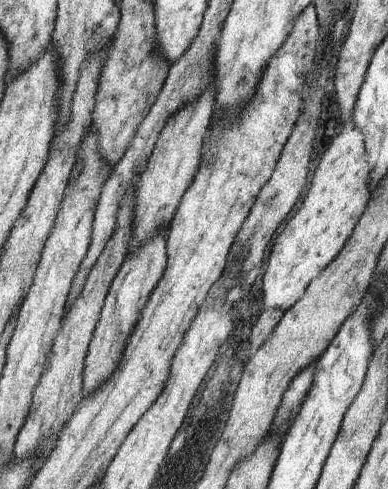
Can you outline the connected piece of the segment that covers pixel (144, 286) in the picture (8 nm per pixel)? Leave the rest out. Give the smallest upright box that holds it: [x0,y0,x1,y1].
[83,228,168,397]

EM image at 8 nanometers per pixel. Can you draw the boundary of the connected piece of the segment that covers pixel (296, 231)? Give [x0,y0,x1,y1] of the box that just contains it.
[262,126,369,312]

